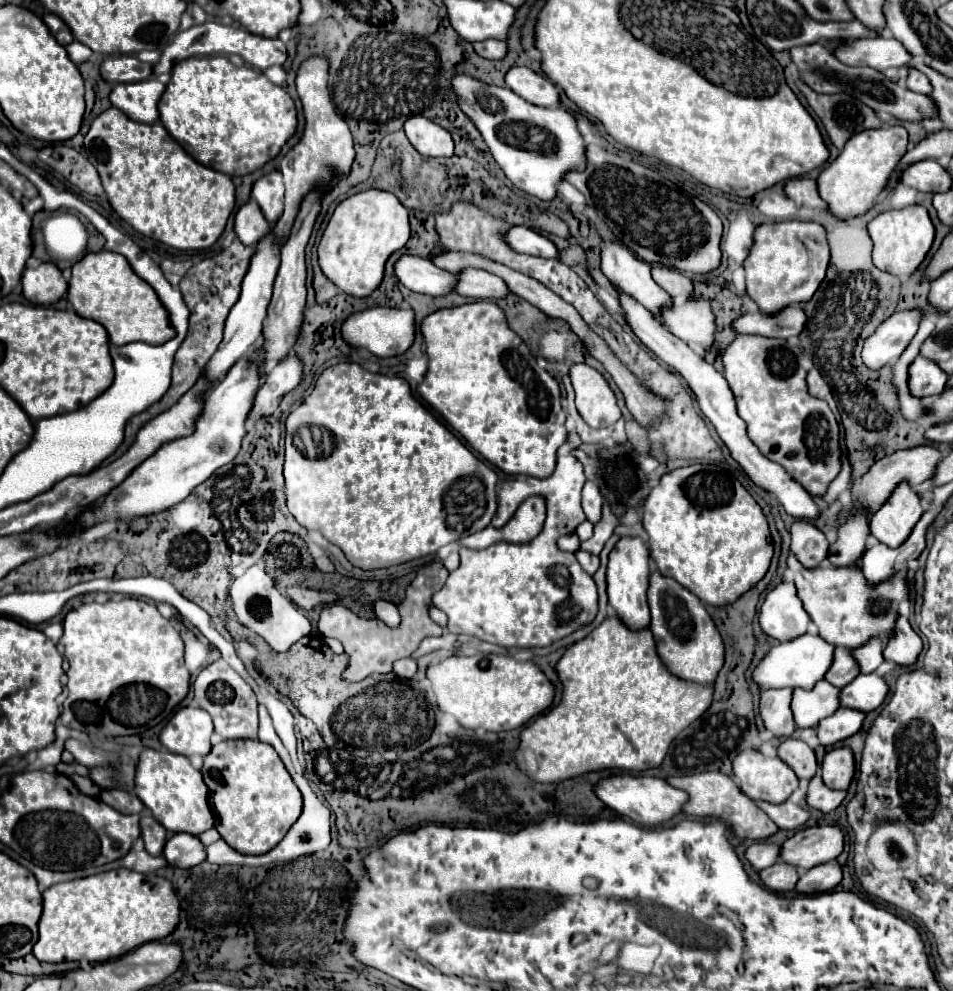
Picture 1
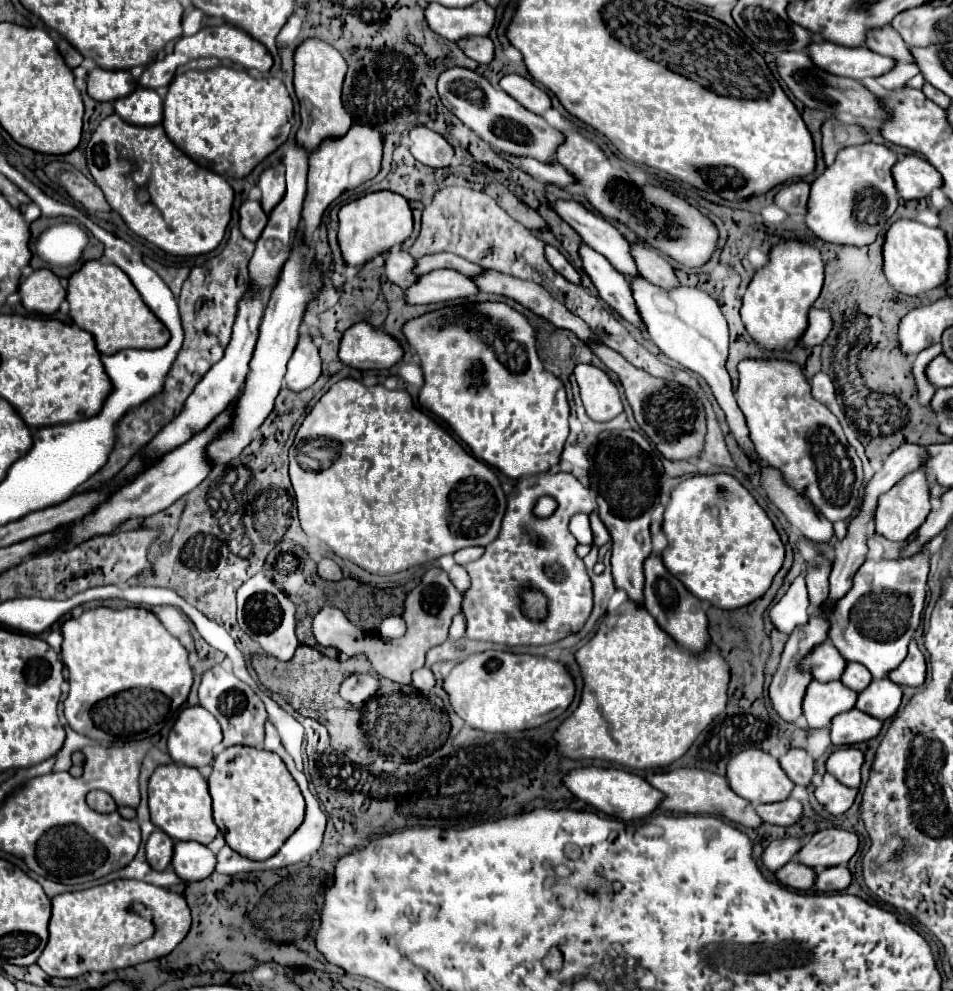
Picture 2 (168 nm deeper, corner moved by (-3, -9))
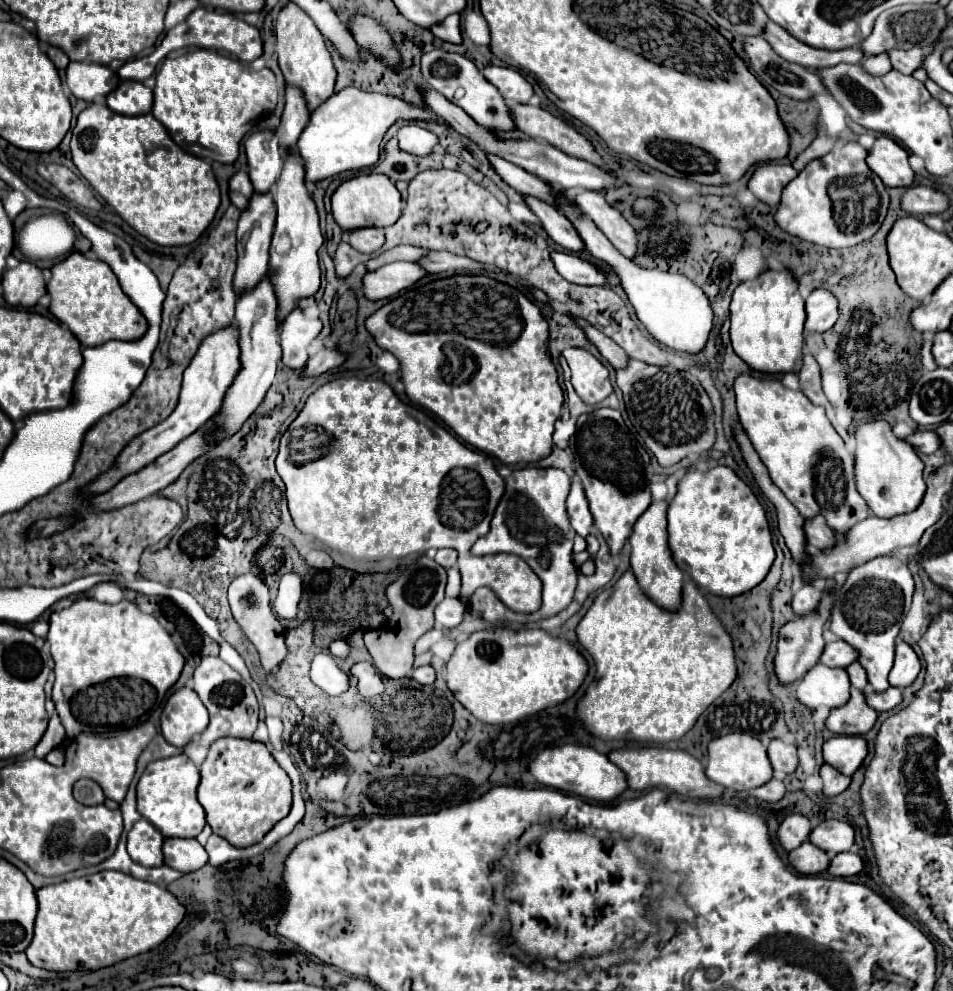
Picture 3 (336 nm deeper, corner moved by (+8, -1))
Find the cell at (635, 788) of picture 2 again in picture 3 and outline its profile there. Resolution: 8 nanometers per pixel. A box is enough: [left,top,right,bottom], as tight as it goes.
[527,744,627,802]

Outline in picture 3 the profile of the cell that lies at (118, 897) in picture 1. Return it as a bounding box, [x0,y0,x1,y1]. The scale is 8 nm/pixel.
[25,870,185,972]

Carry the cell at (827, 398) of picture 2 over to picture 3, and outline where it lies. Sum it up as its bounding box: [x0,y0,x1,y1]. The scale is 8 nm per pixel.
[799,354,839,430]

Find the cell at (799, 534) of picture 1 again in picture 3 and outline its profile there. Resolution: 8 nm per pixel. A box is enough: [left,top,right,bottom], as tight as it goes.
[793,584,823,616]

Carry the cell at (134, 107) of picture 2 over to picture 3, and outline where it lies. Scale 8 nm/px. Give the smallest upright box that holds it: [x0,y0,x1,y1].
[107,80,153,116]

